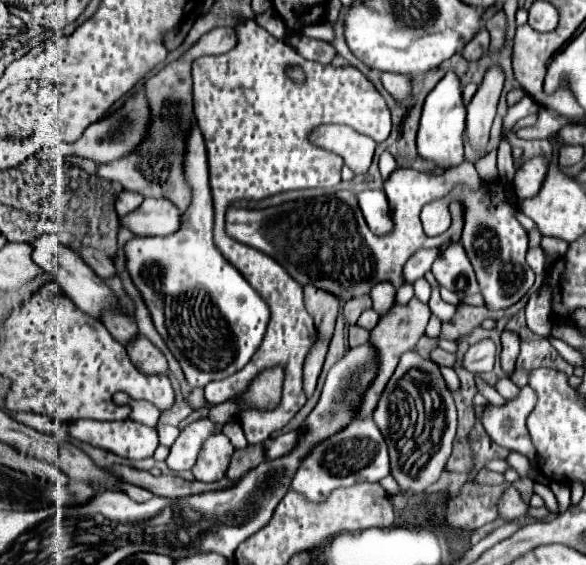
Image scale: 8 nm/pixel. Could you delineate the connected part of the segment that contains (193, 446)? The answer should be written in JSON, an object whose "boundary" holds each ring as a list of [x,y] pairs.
{"boundary":[[[198,419],[190,425],[186,425],[178,439],[174,441],[170,455],[166,459],[166,465],[172,471],[190,471],[196,465],[196,457],[208,437],[216,433],[216,425],[210,419]]]}

